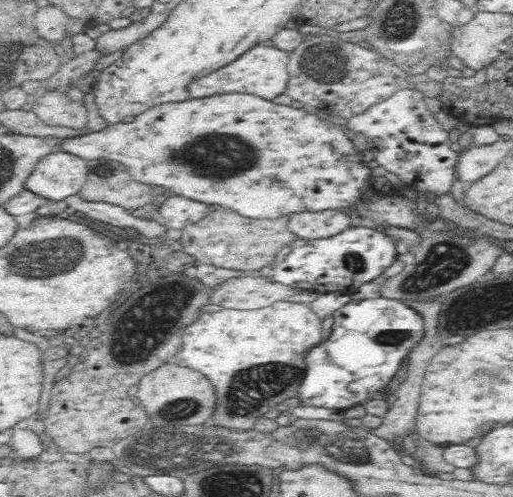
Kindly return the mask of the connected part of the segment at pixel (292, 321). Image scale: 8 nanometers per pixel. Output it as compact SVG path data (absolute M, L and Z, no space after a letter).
M277 303L257 311L215 311L203 313L197 321L183 329L183 347L177 353L177 361L183 367L201 371L217 391L217 411L213 413L215 425L229 429L251 430L259 416L271 410L277 403L296 397L295 391L305 375L305 353L317 343L325 341L323 321L299 303Z

